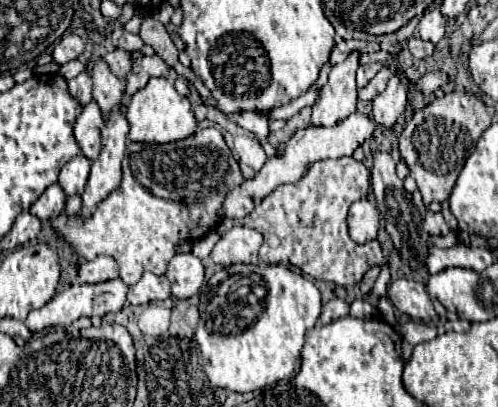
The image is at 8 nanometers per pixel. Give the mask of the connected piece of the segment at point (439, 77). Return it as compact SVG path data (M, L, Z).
M431 72L423 77L421 77L417 81L411 81L406 78L406 83L408 88L413 88L414 90L418 90L422 92L424 95L428 96L441 86L445 85L449 80L449 76L442 72Z

